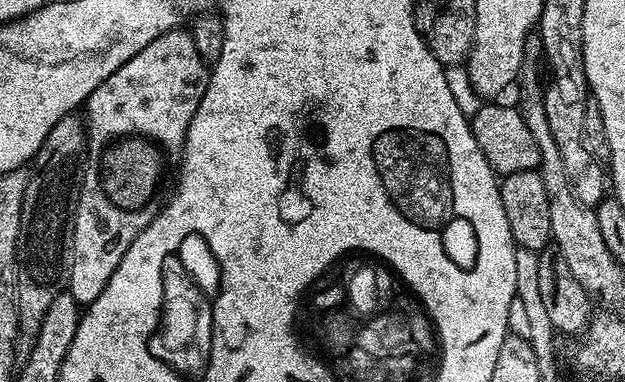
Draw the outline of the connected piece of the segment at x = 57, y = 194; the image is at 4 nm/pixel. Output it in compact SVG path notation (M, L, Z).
M73 114L62 118L46 134L42 146L36 151L35 160L31 161L26 194L22 198L22 226L16 247L16 309L20 319L20 333L16 335L16 359L23 362L30 353L38 338L42 318L50 310L50 302L65 291L68 282L68 271L72 265L72 225L76 219L76 207L80 201L82 183L82 165L86 159L86 124L79 115Z

